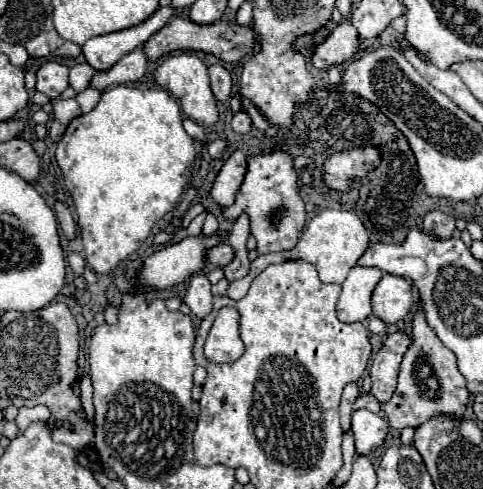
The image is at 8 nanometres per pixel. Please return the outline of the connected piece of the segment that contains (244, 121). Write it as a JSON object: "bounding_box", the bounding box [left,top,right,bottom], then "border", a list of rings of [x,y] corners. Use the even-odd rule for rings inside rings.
{"bounding_box":[232,109,252,133],"border":[[[240,109],[240,111],[234,115],[234,119],[232,119],[232,129],[234,129],[236,133],[248,133],[248,131],[252,129],[252,119],[250,119],[250,115],[248,115],[246,109]]]}

